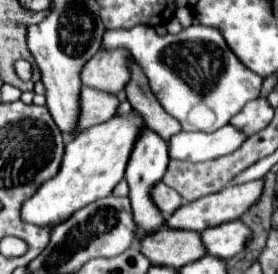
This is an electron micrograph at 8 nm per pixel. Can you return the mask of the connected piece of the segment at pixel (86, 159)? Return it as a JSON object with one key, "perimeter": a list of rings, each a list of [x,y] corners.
{"perimeter":[[[130,112],[124,116],[112,116],[108,122],[78,132],[72,140],[66,142],[60,172],[44,182],[42,188],[38,188],[38,192],[24,202],[22,218],[36,226],[48,226],[60,220],[68,220],[76,210],[92,204],[94,200],[110,196],[114,186],[124,178],[130,152],[144,128],[146,124],[142,116]]]}

